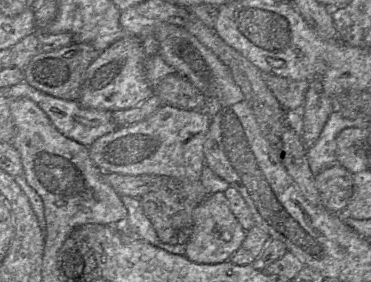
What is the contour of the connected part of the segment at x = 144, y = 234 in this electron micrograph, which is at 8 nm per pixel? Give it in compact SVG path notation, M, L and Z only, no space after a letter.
M121 196L121 200L128 210L126 223L121 226L131 231L137 238L161 248L169 253L185 255L186 244L170 245L160 241L151 221L146 216L138 198Z

